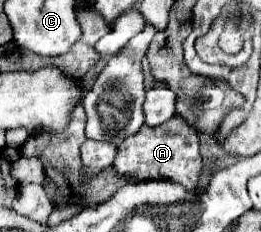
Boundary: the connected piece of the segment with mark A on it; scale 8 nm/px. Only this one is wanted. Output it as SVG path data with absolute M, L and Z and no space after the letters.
M174 116L160 126L142 126L136 134L128 136L118 146L118 156L114 166L120 174L130 174L132 180L172 180L182 184L186 190L196 190L196 182L202 172L202 158L200 158L200 140L196 130L190 128L182 118Z

